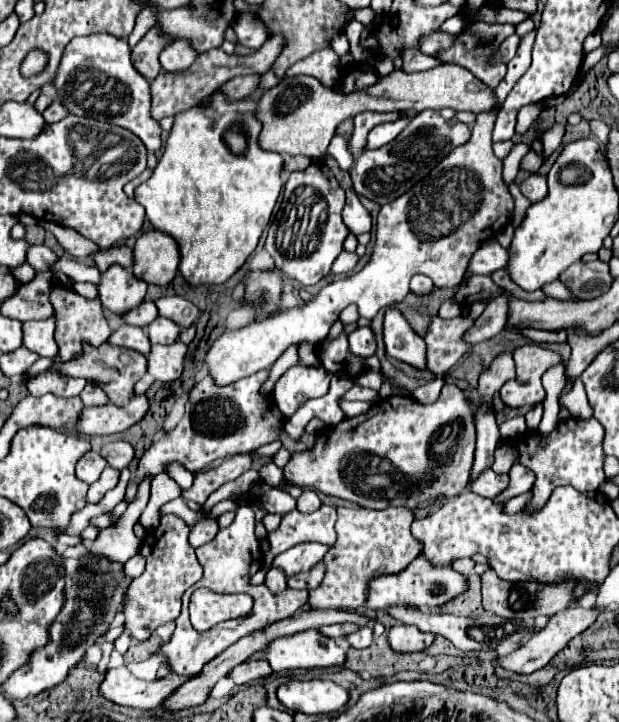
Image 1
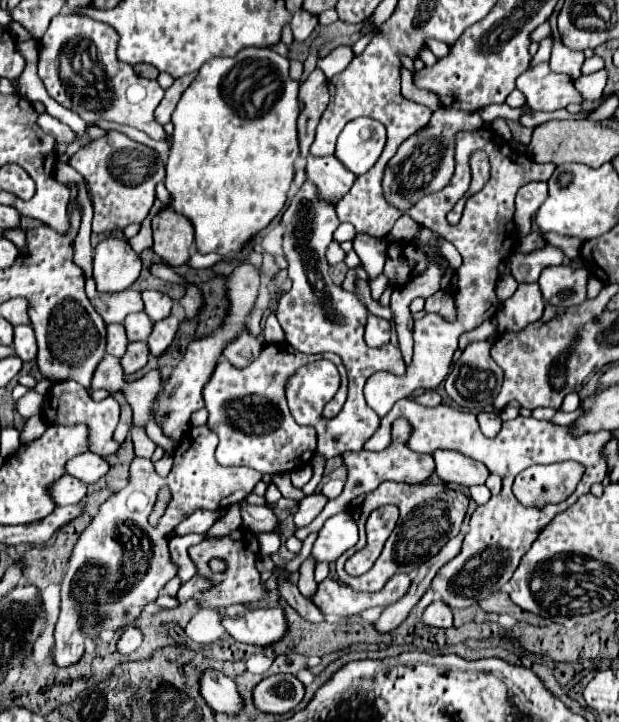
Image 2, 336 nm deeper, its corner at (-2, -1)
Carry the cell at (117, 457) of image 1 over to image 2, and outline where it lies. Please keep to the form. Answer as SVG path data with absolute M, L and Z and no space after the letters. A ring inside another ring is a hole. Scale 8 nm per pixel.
M86 451L82 455L76 455L74 459L70 459L66 463L66 473L72 475L72 477L78 477L80 481L84 481L88 485L96 483L108 471L110 471L108 461L104 457L92 453L92 451Z

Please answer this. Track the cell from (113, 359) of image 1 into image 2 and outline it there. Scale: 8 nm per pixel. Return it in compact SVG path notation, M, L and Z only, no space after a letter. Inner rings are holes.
M144 341L130 343L126 355L120 359L124 373L128 373L128 375L136 373L138 369L142 369L142 367L148 363L148 357L150 357L150 353L148 353L148 343L144 343Z

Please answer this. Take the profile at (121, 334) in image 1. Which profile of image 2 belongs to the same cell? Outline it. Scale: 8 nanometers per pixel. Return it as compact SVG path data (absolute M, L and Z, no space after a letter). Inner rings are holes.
M108 325L108 345L106 345L106 351L114 357L122 357L126 347L128 347L128 337L126 337L126 331L122 325Z

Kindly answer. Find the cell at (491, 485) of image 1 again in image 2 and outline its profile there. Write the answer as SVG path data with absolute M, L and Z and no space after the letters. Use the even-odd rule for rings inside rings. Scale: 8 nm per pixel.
M434 451L432 453L436 463L436 475L444 483L470 487L470 485L484 485L486 477L490 475L484 463L468 459L458 451Z

